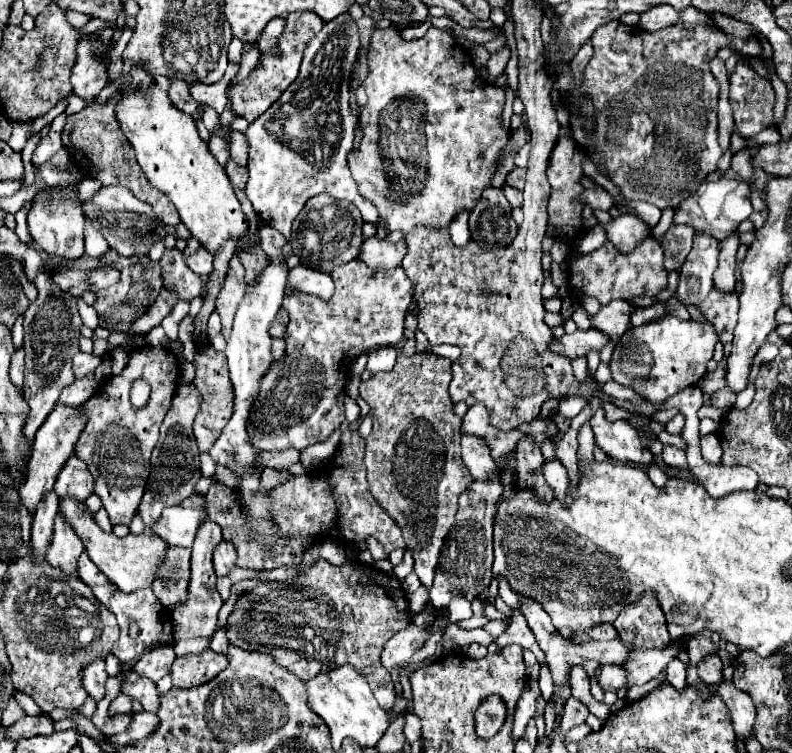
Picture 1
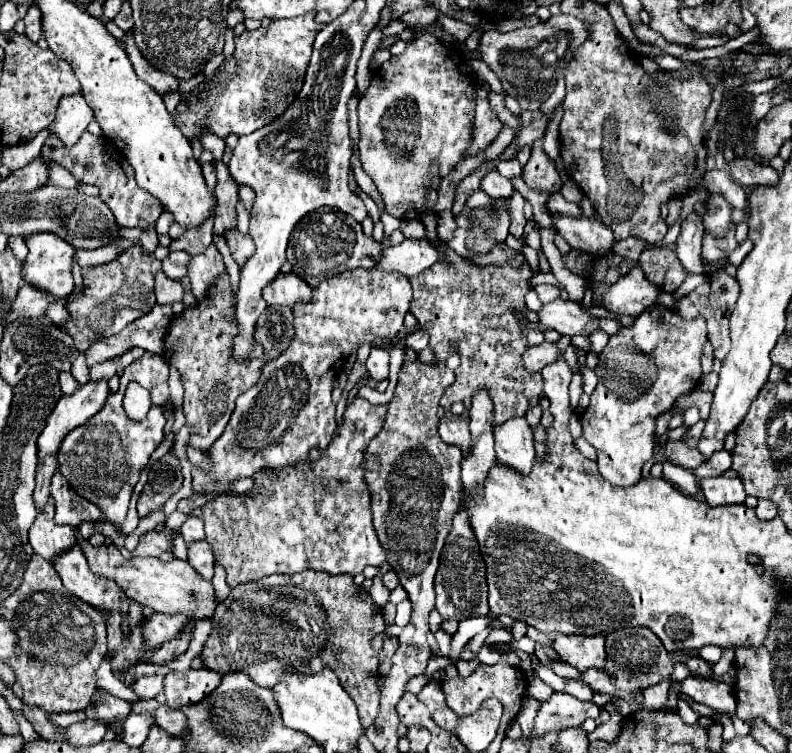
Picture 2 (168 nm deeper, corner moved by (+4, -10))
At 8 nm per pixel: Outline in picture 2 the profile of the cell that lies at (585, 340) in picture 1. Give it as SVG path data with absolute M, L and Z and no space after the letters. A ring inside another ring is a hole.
M543 342L543 344L537 344L537 346L527 346L527 352L523 354L523 366L529 372L539 372L547 364L551 364L557 354L559 354L559 350L551 342Z

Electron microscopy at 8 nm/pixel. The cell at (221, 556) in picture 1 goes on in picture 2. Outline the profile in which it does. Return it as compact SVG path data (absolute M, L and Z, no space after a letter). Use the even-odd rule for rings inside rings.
M205 540L191 542L187 546L187 562L205 578L213 578L213 564L215 564L215 554L211 552L211 546Z

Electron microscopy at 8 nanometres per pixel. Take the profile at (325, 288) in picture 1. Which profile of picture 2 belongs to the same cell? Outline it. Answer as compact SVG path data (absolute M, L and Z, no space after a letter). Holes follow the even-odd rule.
M279 274L273 282L263 288L263 298L271 306L293 306L295 302L307 300L311 296L311 286L297 274Z

